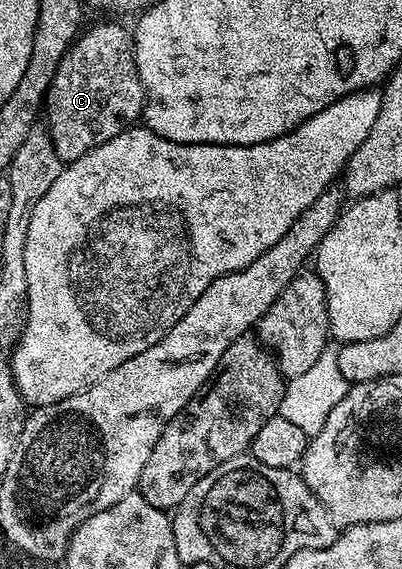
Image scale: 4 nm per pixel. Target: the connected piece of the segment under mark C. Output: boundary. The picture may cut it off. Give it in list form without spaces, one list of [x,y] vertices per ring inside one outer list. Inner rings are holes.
[[[111,21],[89,29],[80,32],[75,38],[75,44],[61,59],[53,75],[53,83],[47,88],[45,128],[53,139],[57,155],[65,163],[81,159],[81,155],[93,151],[93,147],[101,147],[101,143],[121,135],[123,129],[134,126],[140,120],[143,112],[145,98],[135,62],[135,38],[132,30],[128,26],[126,29],[123,25],[114,25]]]

